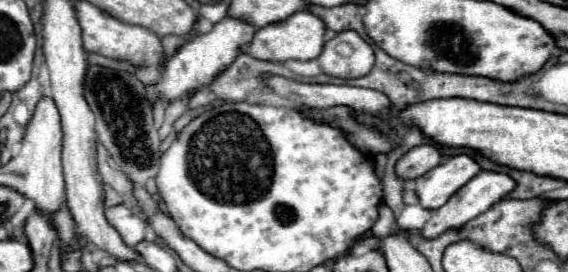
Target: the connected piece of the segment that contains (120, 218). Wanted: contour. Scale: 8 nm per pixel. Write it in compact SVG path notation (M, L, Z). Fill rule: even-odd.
M124 204L106 208L106 220L118 230L118 234L122 236L122 240L124 240L128 246L134 248L138 242L144 240L146 222L142 222L142 220L140 220L130 208L126 208Z

